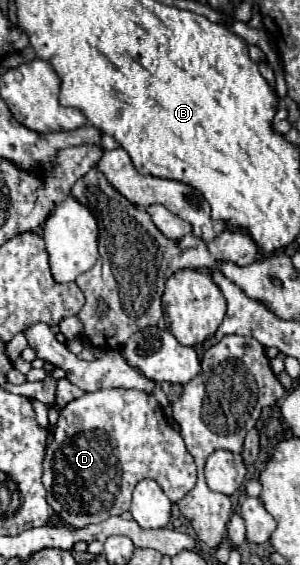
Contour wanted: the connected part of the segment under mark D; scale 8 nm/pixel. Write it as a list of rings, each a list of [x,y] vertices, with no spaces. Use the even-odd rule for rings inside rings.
[[[100,389],[86,393],[60,409],[60,419],[54,425],[54,435],[42,461],[42,483],[48,491],[48,505],[66,525],[84,529],[92,523],[102,523],[108,517],[122,515],[130,509],[132,489],[144,477],[156,481],[172,503],[180,501],[196,485],[194,459],[186,451],[180,433],[166,421],[154,395],[136,389]]]

